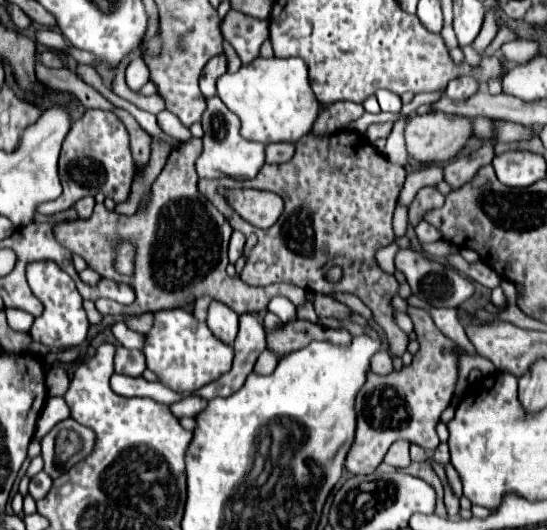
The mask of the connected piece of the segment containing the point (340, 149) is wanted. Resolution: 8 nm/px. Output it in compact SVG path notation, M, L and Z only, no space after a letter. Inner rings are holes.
M342 130L332 136L302 136L292 160L284 164L264 164L254 180L238 182L228 176L214 180L200 178L198 190L224 214L234 230L246 236L244 254L248 262L240 272L242 282L248 286L290 282L306 292L322 292L328 296L354 294L370 308L374 322L386 332L388 354L396 358L408 350L408 336L394 320L392 298L398 294L398 282L376 266L374 252L394 242L392 216L404 180L404 168L390 164L364 134ZM218 186L252 186L282 196L284 212L278 224L268 230L248 224L216 194ZM334 264L344 270L338 284L324 280L324 274Z

